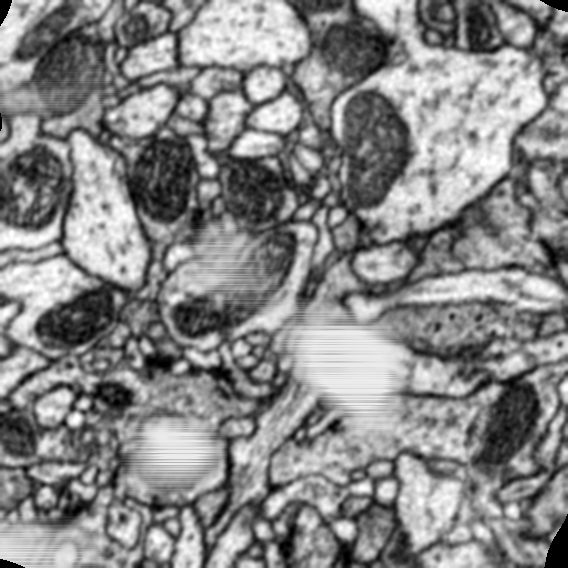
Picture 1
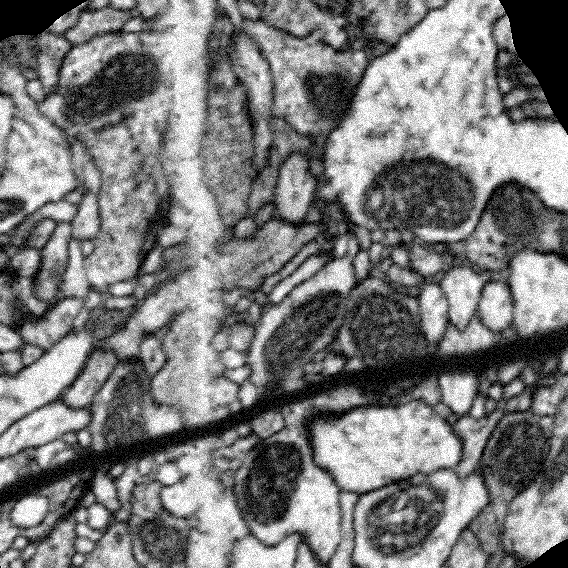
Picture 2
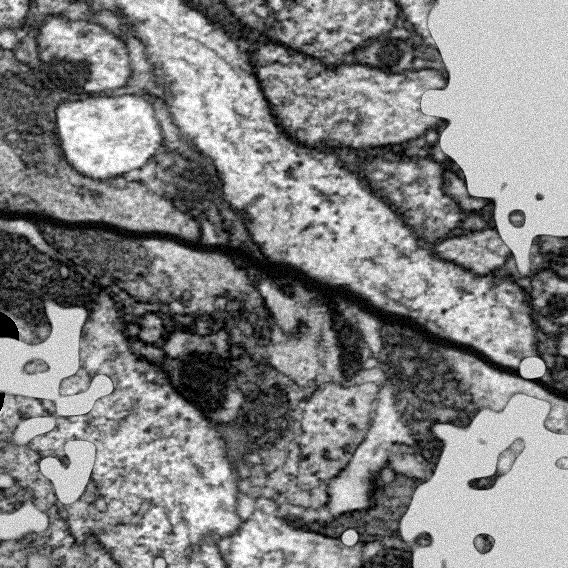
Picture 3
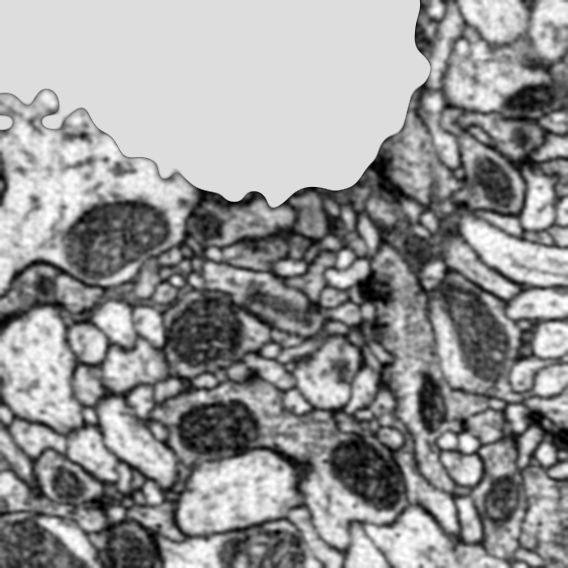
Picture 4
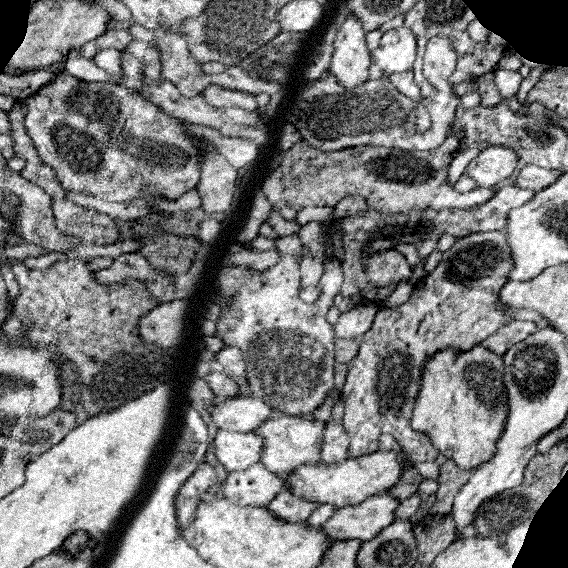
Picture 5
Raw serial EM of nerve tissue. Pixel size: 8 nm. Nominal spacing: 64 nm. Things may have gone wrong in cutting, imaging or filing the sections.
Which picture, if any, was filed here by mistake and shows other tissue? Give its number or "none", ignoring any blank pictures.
3

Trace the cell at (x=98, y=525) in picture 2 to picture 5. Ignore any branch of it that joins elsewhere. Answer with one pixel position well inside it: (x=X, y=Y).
(x=509, y=82)

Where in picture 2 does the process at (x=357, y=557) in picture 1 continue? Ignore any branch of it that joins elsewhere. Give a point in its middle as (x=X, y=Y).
(x=41, y=233)

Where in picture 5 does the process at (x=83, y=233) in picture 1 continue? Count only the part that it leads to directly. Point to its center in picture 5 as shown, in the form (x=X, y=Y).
(x=461, y=409)

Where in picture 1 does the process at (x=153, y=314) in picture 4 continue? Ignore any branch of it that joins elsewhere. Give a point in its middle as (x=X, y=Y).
(x=251, y=143)

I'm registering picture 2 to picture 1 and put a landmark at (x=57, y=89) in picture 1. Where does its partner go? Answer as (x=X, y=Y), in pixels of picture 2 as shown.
(x=498, y=465)

